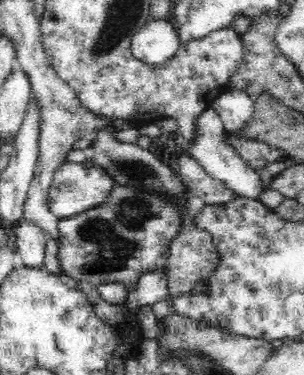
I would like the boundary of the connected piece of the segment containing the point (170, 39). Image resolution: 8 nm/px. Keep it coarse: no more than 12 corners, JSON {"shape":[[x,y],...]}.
{"shape":[[166,16],[133,34],[139,61],[165,66],[181,42]]}

